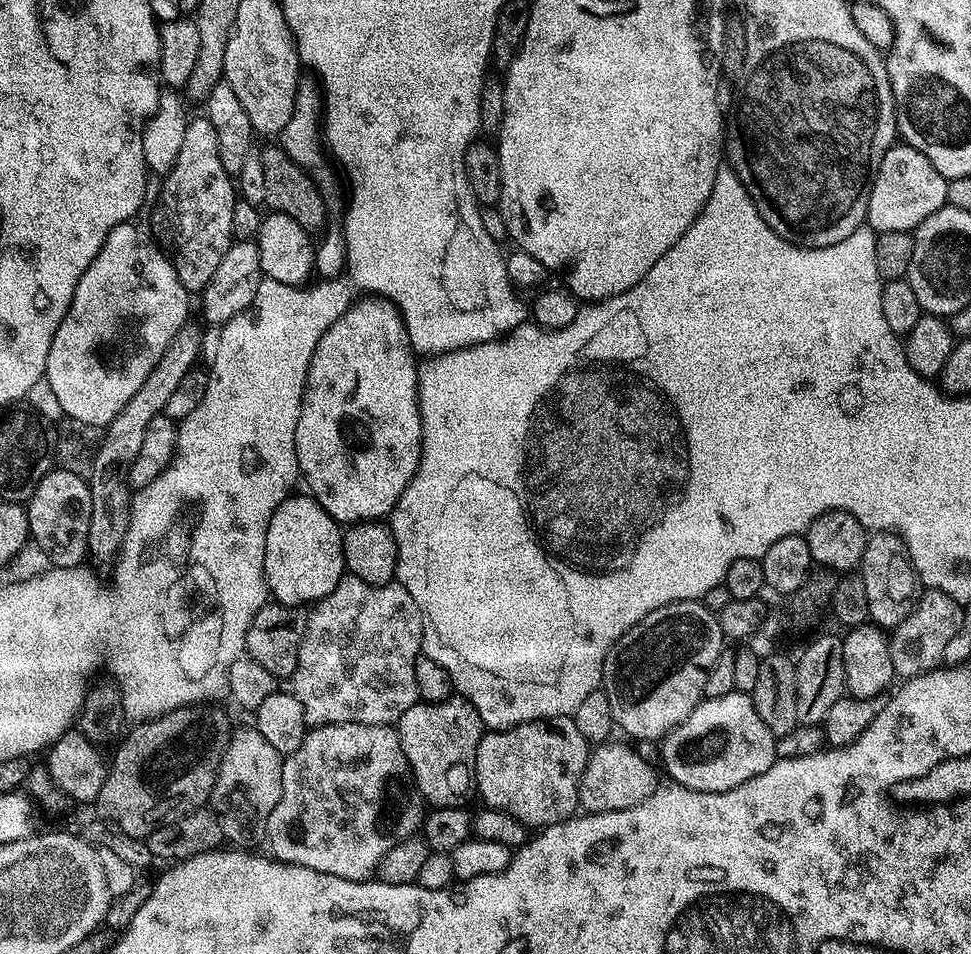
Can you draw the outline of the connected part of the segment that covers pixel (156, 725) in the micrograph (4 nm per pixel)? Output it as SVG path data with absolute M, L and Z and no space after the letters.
M189 706L186 708L180 708L178 711L171 712L168 716L162 716L158 720L137 723L133 728L136 729L134 729L132 733L129 731L127 735L115 745L114 751L116 751L116 753L113 754L112 760L110 756L110 763L107 765L106 775L102 782L102 790L94 802L94 808L97 808L97 810L105 816L105 818L103 817L105 821L113 820L113 822L108 822L115 825L125 837L140 836L140 838L147 838L147 836L149 836L154 830L158 830L162 826L166 826L170 822L174 822L178 818L190 814L195 808L205 807L205 805L211 801L216 775L218 774L220 763L224 757L224 751L228 745L228 739L232 737L234 728L233 725L228 725L228 716L222 709L220 709L220 706Z

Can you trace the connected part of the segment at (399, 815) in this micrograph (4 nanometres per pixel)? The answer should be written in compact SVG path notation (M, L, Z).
M317 724L309 727L302 738L302 746L294 750L289 756L284 757L282 766L282 794L278 798L278 806L268 819L268 834L266 837L267 851L283 864L297 864L306 866L310 870L318 870L322 874L334 874L338 878L347 880L368 880L382 862L382 858L394 846L404 840L417 835L421 831L422 821L426 815L425 805L422 803L420 791L412 783L412 771L406 762L406 754L402 750L400 733L390 724Z

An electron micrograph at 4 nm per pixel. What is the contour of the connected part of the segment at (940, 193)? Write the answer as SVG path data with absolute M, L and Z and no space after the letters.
M897 142L886 150L872 180L866 224L877 234L912 232L926 218L930 218L930 214L947 204L948 181L938 174L938 170L934 170L934 162L909 144Z

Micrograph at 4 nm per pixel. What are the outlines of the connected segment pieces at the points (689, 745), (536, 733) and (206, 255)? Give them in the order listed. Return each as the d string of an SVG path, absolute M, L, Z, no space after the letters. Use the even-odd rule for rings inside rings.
M734 691L722 694L722 698L703 699L690 715L677 728L672 729L662 740L662 761L671 779L686 786L689 792L725 792L750 778L758 778L777 760L776 737L766 730L766 722L758 718L754 702L747 692Z
M555 716L554 718L546 718L545 720L535 720L534 722L526 722L519 724L513 728L501 728L499 730L485 731L484 737L480 739L478 746L478 754L476 755L476 782L474 785L478 796L484 799L483 803L490 808L497 808L506 814L510 814L514 818L518 818L518 822L522 822L524 827L529 830L543 830L552 824L557 824L563 820L570 820L577 815L578 805L580 803L580 776L586 770L586 762L590 745L586 738L582 738L582 734L578 734L578 726L573 722L571 716Z
M207 118L189 119L178 162L163 177L160 196L151 209L150 227L151 235L174 266L178 282L188 293L203 293L210 278L214 278L214 270L218 270L218 262L222 262L226 250L234 243L232 219L237 199L237 185L218 154L214 126Z

